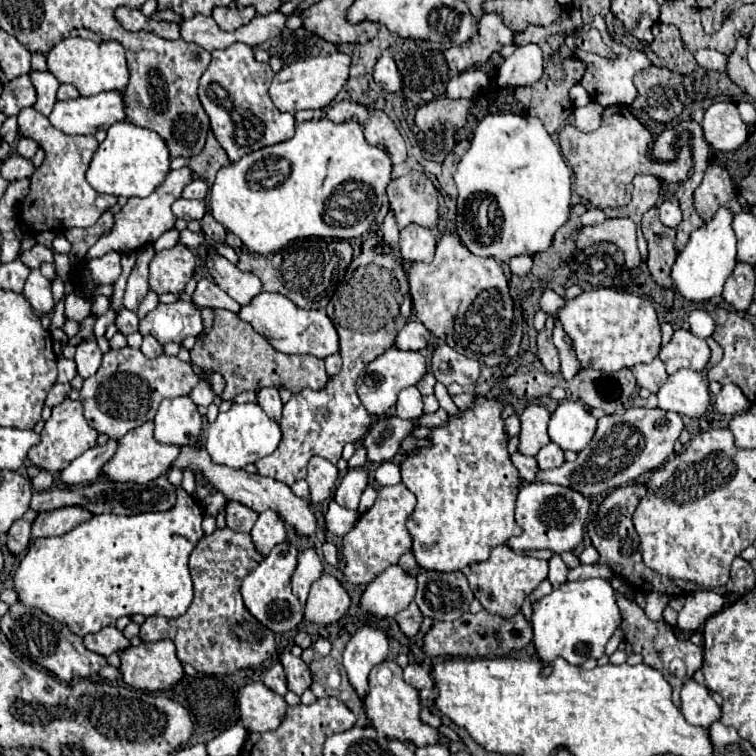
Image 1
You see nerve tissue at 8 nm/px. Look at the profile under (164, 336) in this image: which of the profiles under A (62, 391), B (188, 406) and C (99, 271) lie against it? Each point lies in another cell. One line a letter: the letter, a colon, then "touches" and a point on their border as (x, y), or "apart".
A: apart
B: apart
C: apart

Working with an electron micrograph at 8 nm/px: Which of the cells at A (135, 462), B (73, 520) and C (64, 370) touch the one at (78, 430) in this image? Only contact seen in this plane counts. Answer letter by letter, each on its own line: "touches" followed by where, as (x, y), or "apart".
A: apart
B: apart
C: apart

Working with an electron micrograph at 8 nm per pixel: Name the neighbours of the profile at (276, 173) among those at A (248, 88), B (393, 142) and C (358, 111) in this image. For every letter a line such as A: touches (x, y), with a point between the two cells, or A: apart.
A: touches (267, 146)
B: touches (376, 146)
C: touches (344, 122)

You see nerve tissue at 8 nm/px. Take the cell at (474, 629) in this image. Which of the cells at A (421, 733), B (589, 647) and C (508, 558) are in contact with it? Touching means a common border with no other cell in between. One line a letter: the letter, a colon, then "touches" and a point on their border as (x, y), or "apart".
A: apart
B: touches (532, 632)
C: touches (500, 614)

